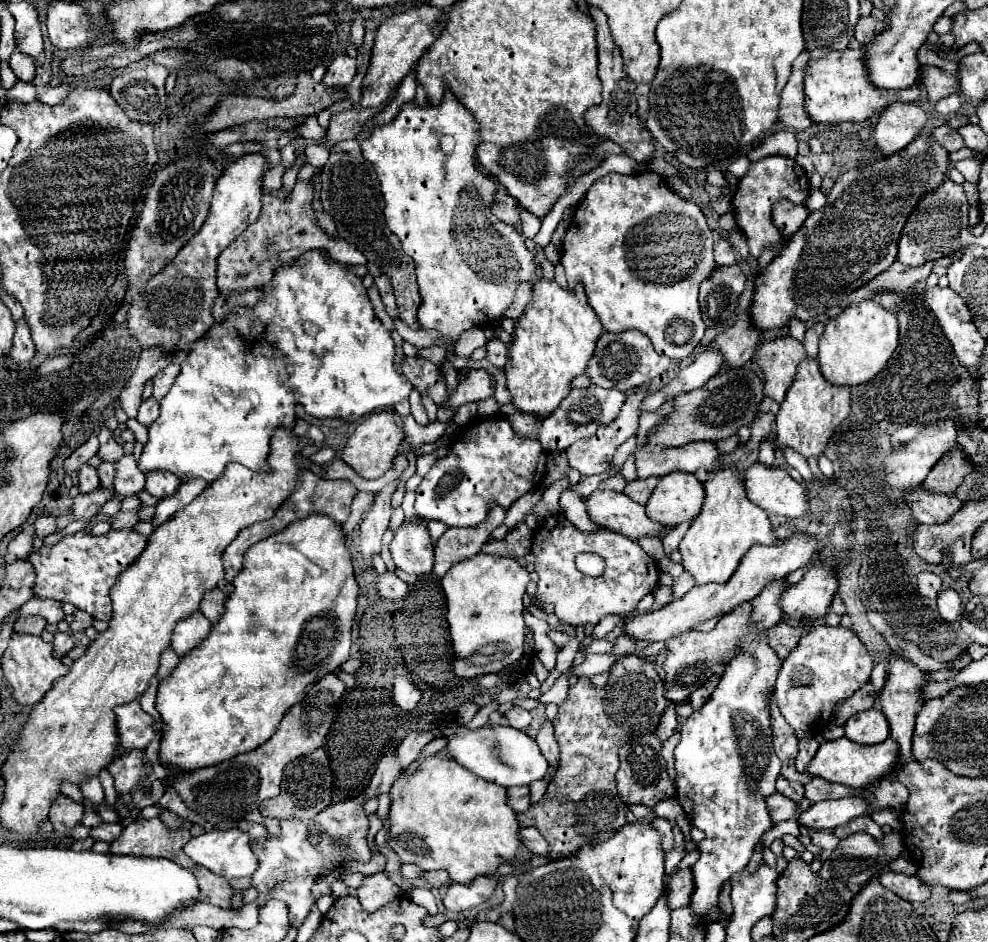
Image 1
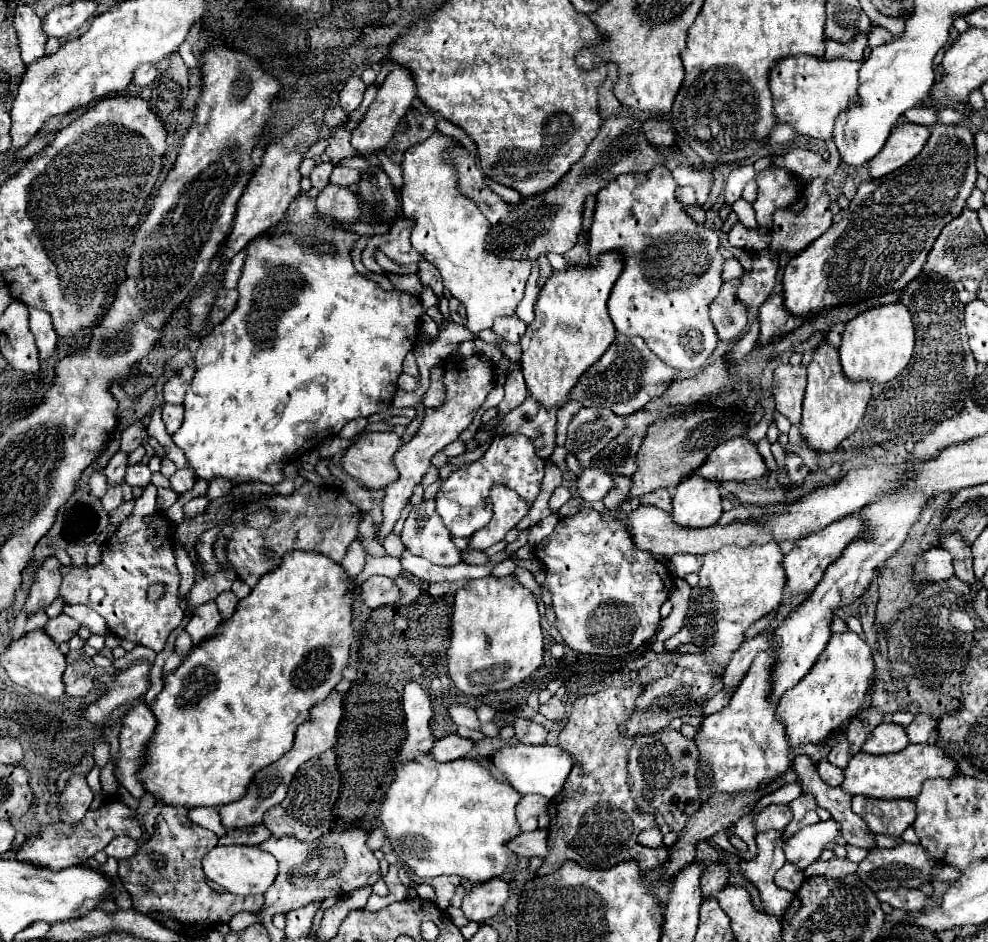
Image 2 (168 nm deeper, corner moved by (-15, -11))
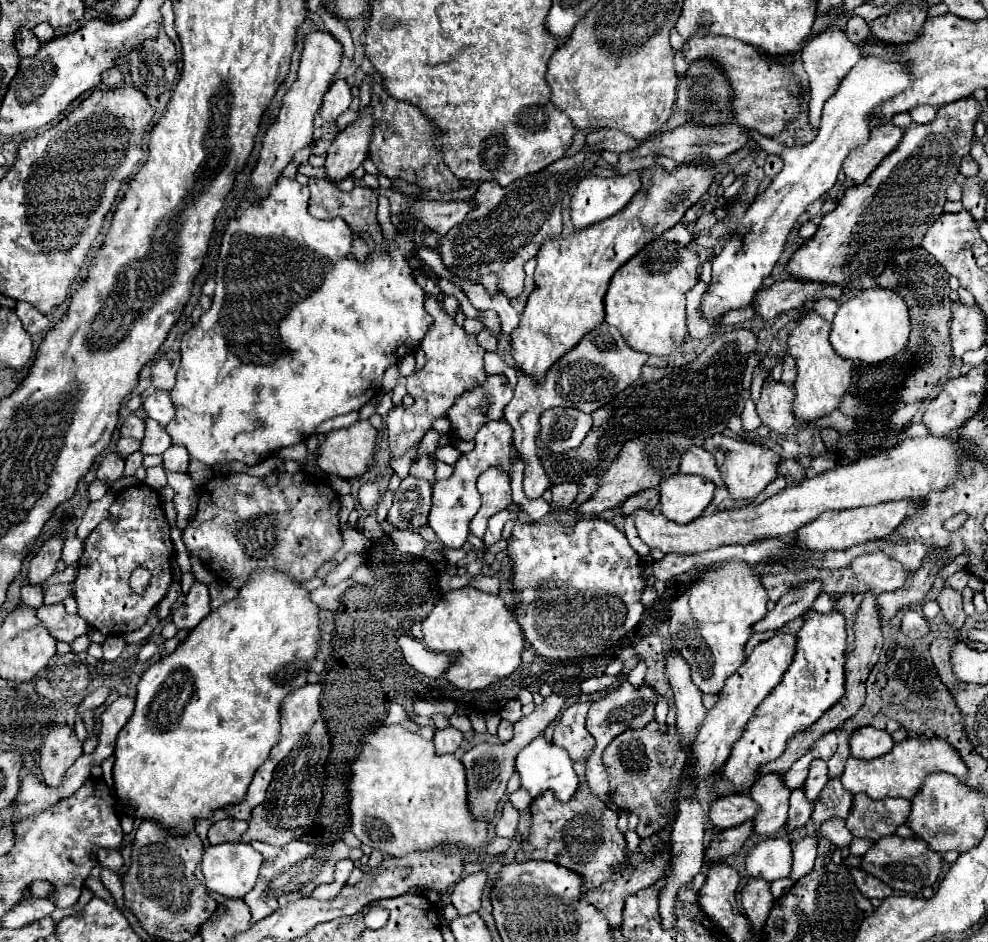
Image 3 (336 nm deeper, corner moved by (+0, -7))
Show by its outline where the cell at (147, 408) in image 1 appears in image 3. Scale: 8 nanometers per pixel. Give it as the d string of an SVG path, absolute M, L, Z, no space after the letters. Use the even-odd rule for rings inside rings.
M150 391L144 397L144 409L150 419L156 419L160 425L168 425L174 417L174 405L168 397L168 391Z

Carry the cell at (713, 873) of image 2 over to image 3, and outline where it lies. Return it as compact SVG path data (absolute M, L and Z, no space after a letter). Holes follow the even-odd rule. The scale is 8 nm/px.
M746 821L744 825L720 831L716 835L716 839L710 843L704 861L724 861L730 853L738 853L740 847L744 845L744 841L752 835L752 821Z

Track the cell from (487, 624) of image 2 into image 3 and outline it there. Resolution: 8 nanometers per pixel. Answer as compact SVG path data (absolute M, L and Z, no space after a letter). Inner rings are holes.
M472 587L454 591L454 593L444 593L438 605L432 609L432 613L422 621L422 633L424 633L424 643L430 651L434 653L446 653L452 659L452 665L446 671L446 677L452 685L458 689L484 689L504 677L508 677L516 667L520 665L520 653L524 649L524 637L518 627L518 623L512 617L512 611L506 607L506 603L498 595L482 593Z

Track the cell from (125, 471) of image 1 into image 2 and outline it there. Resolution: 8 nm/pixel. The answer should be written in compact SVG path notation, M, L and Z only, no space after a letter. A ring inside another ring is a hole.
M149 483L141 497L135 499L133 513L119 525L117 533L103 543L101 561L94 566L73 568L63 575L59 595L67 605L83 603L95 609L107 621L107 629L113 635L151 647L155 653L159 653L165 647L169 633L183 621L185 613L177 595L181 577L173 557L173 525L157 513L155 499L157 487ZM145 515L153 515L153 523L143 523ZM155 583L163 585L165 593L161 599L149 601L147 589Z

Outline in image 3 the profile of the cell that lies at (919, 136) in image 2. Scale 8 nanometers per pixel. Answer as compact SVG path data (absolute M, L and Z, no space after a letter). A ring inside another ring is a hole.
M882 123L878 127L872 127L868 143L852 149L848 159L844 159L844 165L842 165L844 175L854 185L864 183L868 179L868 175L878 167L878 163L890 151L894 151L894 147L900 143L902 135L904 135L904 129L900 129L892 123Z

